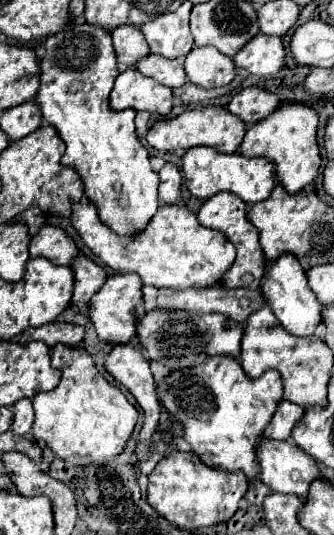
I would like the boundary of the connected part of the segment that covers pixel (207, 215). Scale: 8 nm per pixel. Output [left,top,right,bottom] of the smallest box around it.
[198,193,266,289]

